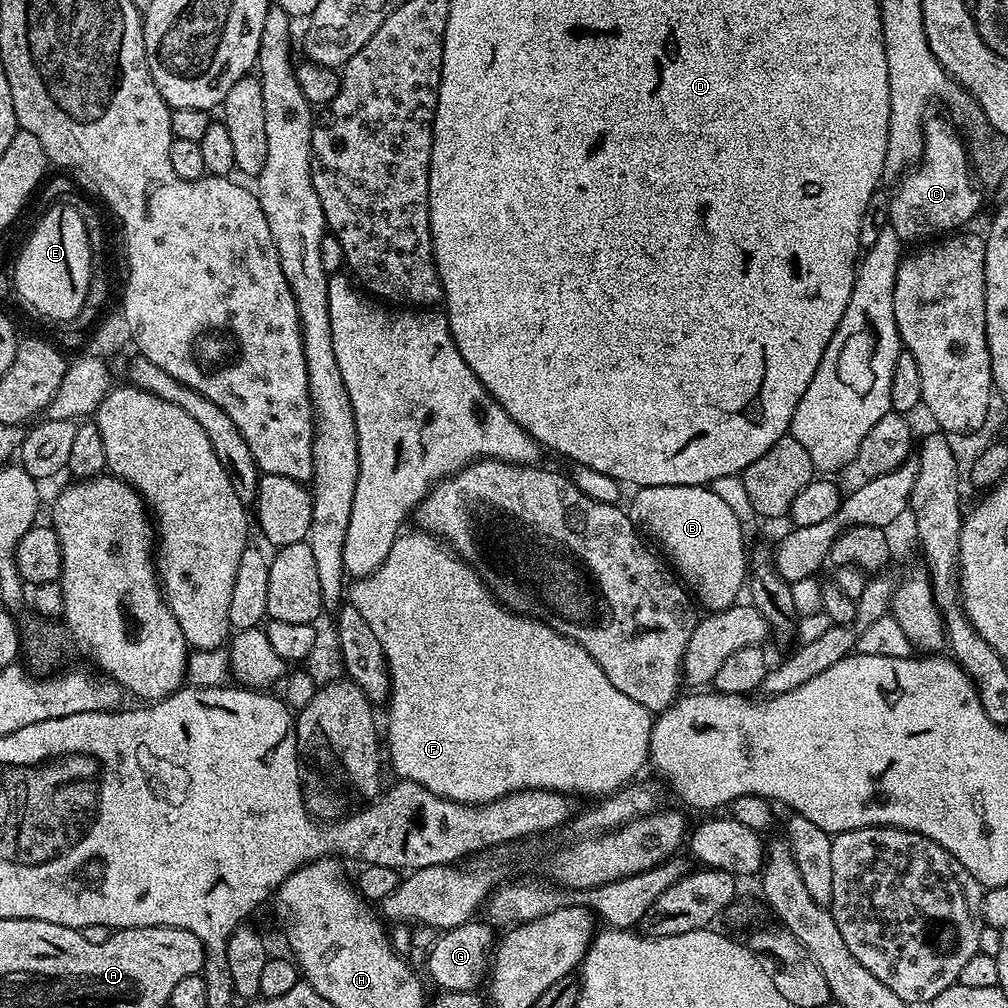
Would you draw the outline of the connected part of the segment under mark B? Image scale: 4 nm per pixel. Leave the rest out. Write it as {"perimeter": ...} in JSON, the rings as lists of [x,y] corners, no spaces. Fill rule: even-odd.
{"perimeter":[[[703,484],[650,486],[649,488],[636,488],[633,493],[632,501],[630,501],[629,504],[626,504],[628,517],[631,518],[633,524],[636,525],[637,529],[639,529],[645,537],[651,538],[651,536],[653,536],[653,538],[660,543],[661,549],[659,548],[659,551],[666,557],[667,563],[674,569],[675,575],[686,585],[689,593],[691,593],[701,605],[704,603],[705,606],[708,607],[707,611],[709,613],[721,612],[724,608],[728,608],[732,604],[737,603],[737,601],[741,599],[740,591],[743,593],[746,588],[746,577],[750,572],[750,560],[746,555],[746,548],[744,552],[744,532],[740,529],[743,528],[742,521],[734,514],[734,510],[730,510],[730,506],[726,506],[726,502],[722,502],[722,498],[718,498],[718,494],[714,494],[711,487]]]}

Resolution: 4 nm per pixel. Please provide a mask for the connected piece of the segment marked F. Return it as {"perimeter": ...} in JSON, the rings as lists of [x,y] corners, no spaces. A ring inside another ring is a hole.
{"perimeter":[[[415,531],[397,535],[394,546],[390,546],[390,554],[386,554],[386,562],[382,562],[374,574],[357,579],[353,583],[356,585],[350,588],[351,604],[358,610],[358,614],[362,614],[362,618],[366,618],[370,630],[374,630],[382,645],[382,654],[386,654],[388,676],[392,680],[392,690],[386,705],[386,756],[392,759],[392,768],[397,772],[395,775],[402,780],[418,782],[426,786],[426,790],[459,804],[486,804],[489,800],[497,800],[524,788],[548,788],[552,792],[577,792],[580,796],[603,798],[617,788],[625,787],[635,777],[632,775],[648,764],[653,713],[636,704],[634,698],[626,698],[626,694],[622,694],[622,690],[618,690],[618,686],[614,686],[614,682],[602,674],[602,666],[598,666],[598,662],[594,662],[594,658],[590,658],[590,654],[586,654],[578,642],[555,632],[540,620],[505,608],[485,586],[484,580],[471,564],[460,559],[431,532]]]}

